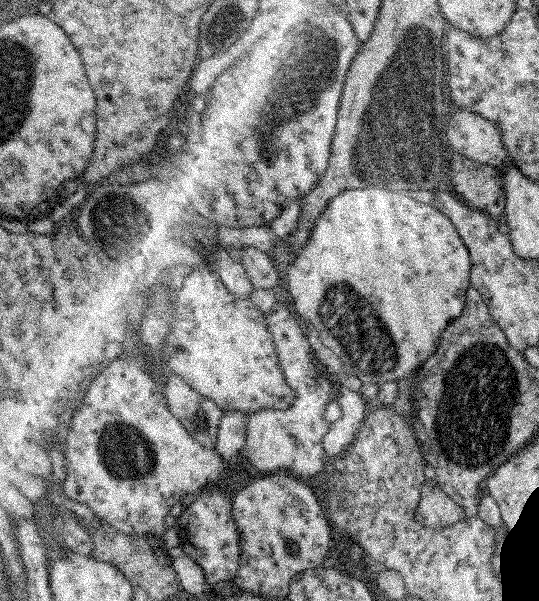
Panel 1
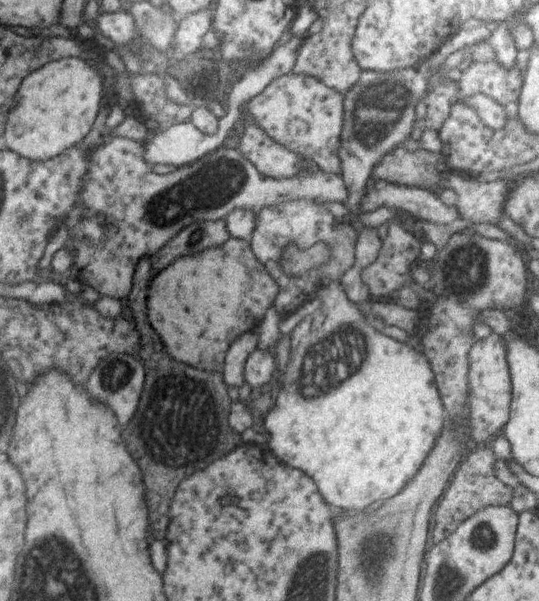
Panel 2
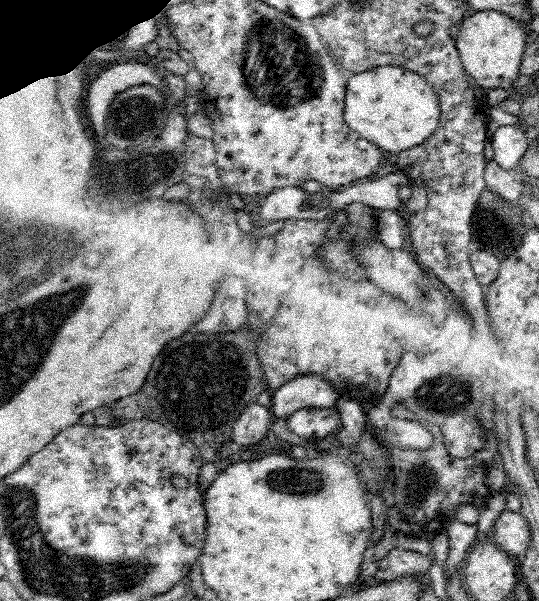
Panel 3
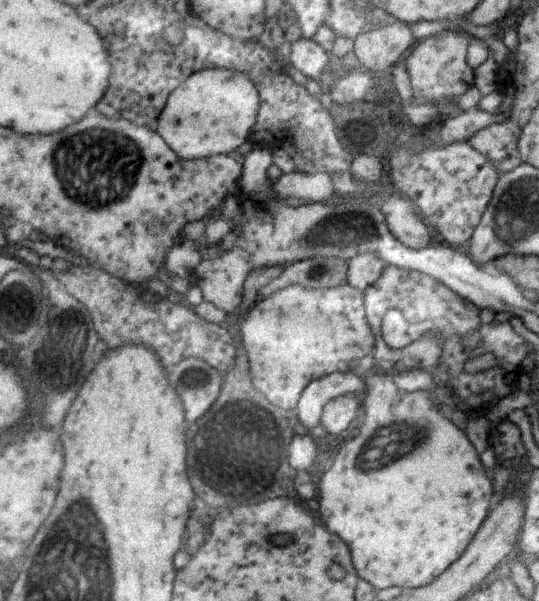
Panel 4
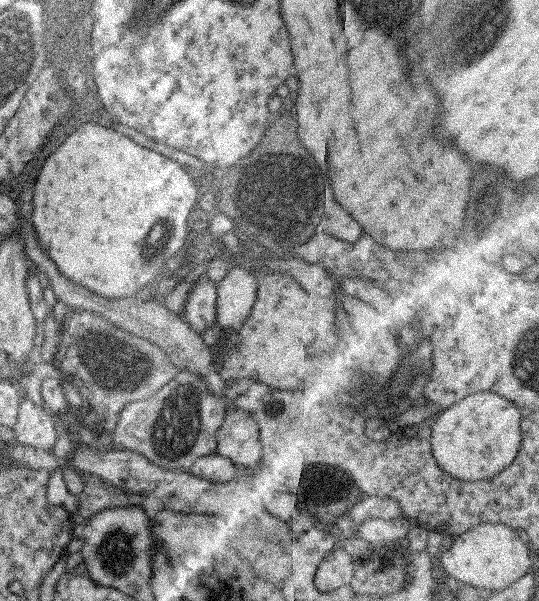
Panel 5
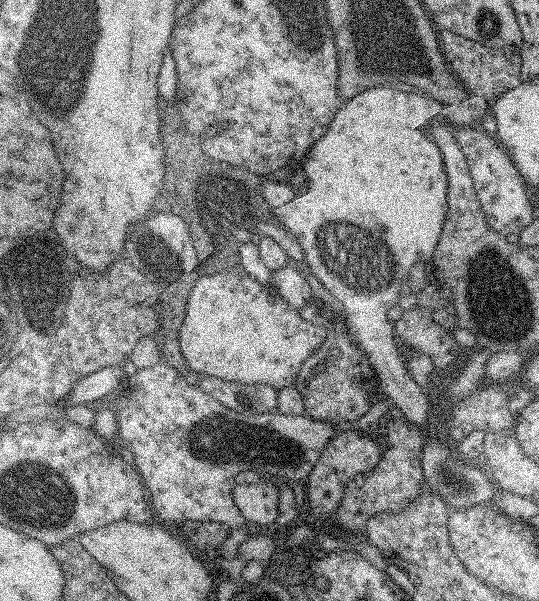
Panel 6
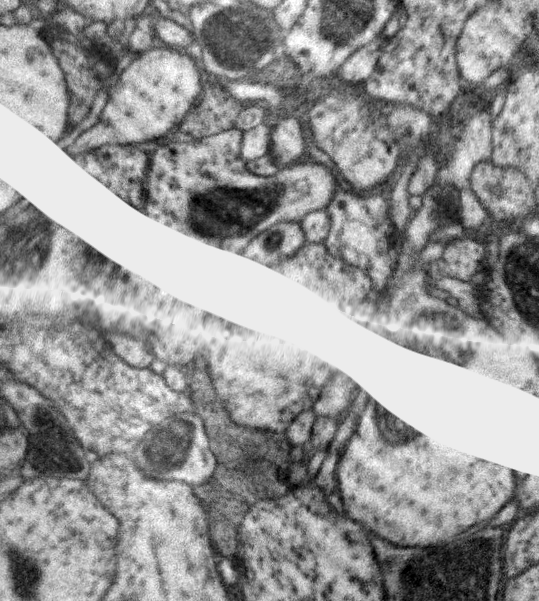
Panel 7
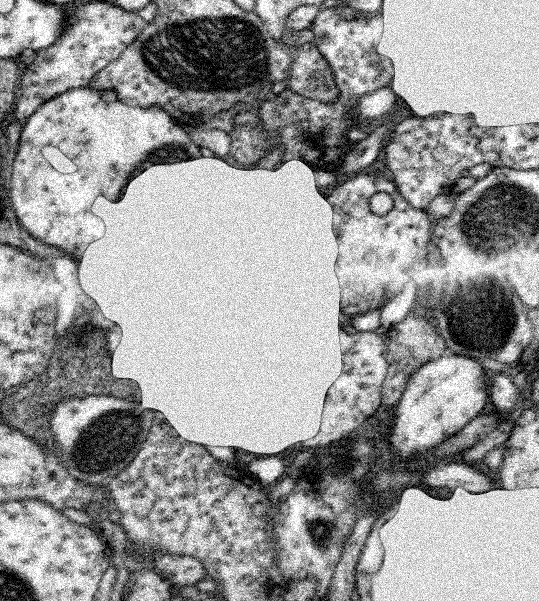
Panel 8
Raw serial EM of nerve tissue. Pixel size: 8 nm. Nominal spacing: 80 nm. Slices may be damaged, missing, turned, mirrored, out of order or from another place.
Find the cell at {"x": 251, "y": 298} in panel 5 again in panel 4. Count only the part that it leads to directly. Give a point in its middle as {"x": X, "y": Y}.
{"x": 313, "y": 404}

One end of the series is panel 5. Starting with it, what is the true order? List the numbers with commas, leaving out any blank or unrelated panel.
5, 3, 4, 2, 6, 7, 8, 1

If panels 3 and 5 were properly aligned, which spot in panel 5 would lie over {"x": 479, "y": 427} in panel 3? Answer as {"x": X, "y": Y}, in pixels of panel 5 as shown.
{"x": 137, "y": 441}

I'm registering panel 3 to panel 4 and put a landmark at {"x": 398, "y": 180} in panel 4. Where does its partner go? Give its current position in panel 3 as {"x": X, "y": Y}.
{"x": 487, "y": 289}

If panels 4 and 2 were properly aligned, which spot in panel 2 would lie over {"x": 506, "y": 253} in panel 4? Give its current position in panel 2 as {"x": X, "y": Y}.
{"x": 375, "y": 154}

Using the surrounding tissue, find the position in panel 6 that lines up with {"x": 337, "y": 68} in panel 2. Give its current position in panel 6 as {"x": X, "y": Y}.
{"x": 427, "y": 532}

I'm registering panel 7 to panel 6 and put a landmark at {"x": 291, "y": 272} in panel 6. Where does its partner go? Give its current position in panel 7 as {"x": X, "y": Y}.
{"x": 341, "y": 398}

